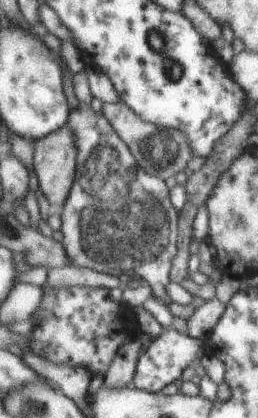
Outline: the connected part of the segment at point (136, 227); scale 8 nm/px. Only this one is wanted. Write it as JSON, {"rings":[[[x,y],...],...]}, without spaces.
{"rings":[[[78,102],[77,108],[70,110],[69,114],[71,116],[67,124],[73,130],[77,154],[74,182],[61,214],[60,231],[63,234],[63,246],[71,258],[71,265],[90,267],[99,273],[117,273],[126,281],[145,280],[151,288],[152,296],[164,305],[169,304],[165,286],[171,284],[171,265],[178,254],[178,220],[181,212],[181,209],[175,210],[175,206],[171,206],[171,186],[167,186],[167,180],[151,176],[141,167],[125,170],[125,166],[119,164],[117,152],[109,144],[101,144],[101,142],[119,142],[120,138],[110,122],[107,122],[102,114],[95,114],[90,105]]]}

